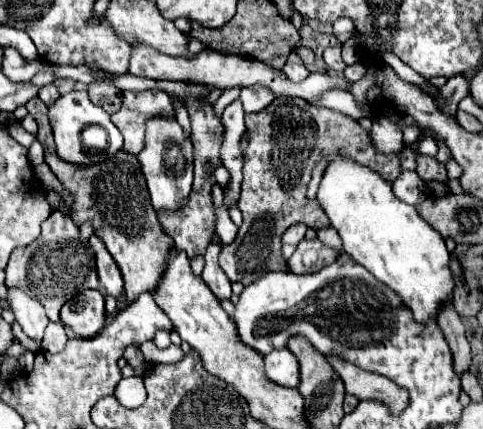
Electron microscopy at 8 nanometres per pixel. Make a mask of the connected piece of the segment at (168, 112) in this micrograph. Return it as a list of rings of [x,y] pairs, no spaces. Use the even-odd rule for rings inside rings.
[[[123,92],[121,110],[111,120],[121,130],[129,154],[139,154],[145,148],[145,122],[149,118],[175,118],[173,104],[165,92]]]

